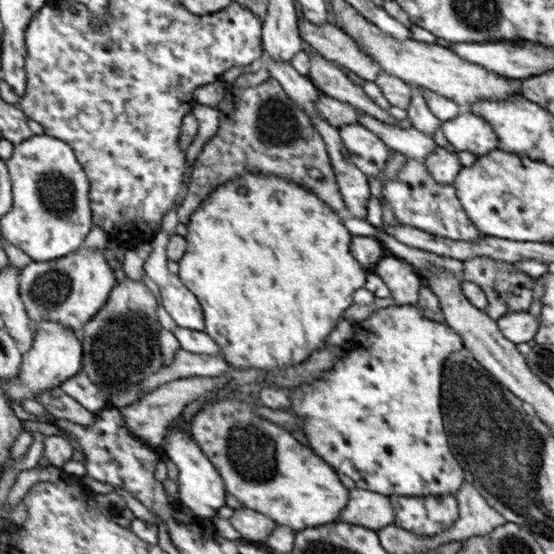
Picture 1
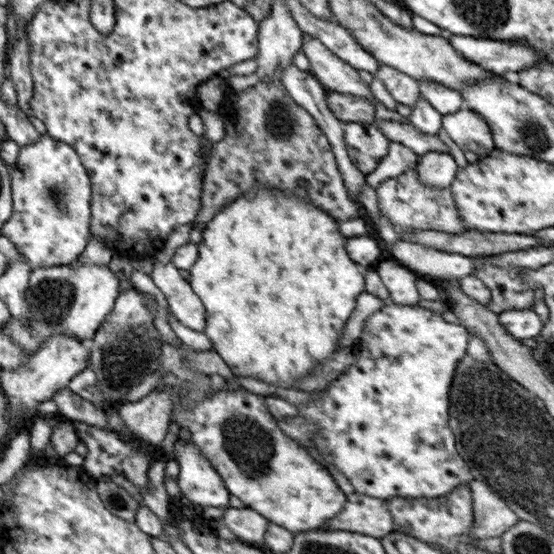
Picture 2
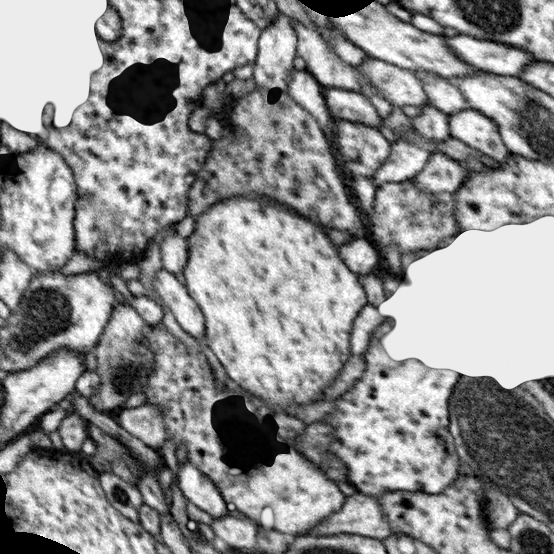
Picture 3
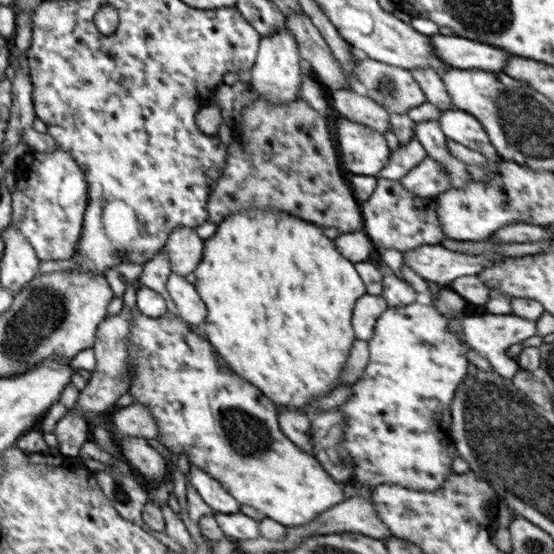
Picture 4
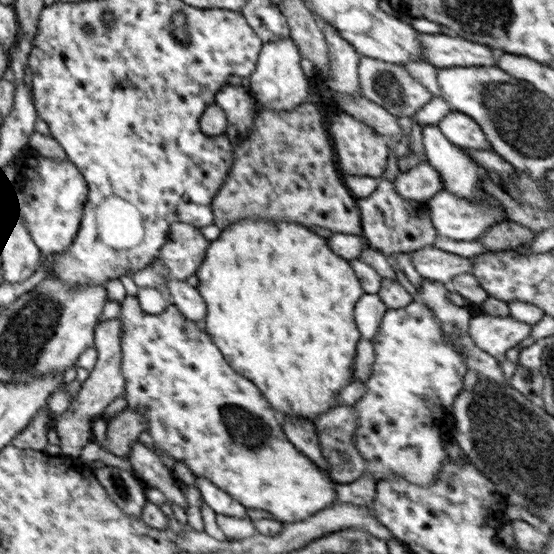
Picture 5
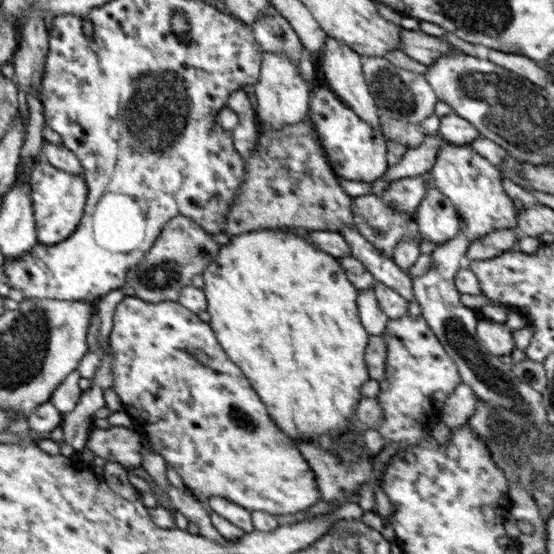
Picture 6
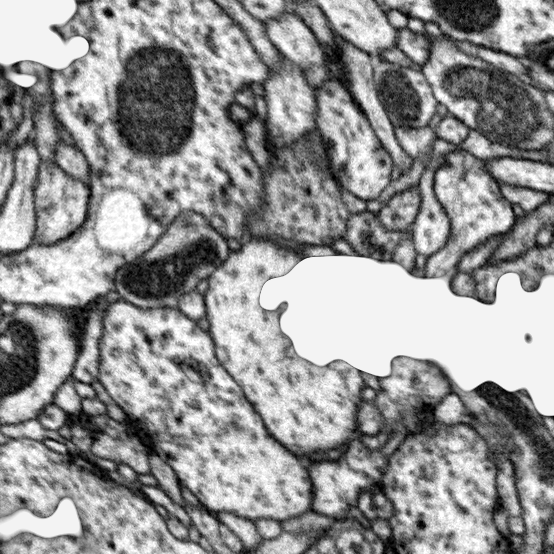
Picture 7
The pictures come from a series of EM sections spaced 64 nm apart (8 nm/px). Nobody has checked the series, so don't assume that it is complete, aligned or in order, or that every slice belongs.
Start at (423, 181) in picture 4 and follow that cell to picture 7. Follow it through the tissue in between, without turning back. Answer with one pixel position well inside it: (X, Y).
(400, 211)

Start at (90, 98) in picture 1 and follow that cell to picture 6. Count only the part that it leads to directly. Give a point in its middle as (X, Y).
(138, 106)

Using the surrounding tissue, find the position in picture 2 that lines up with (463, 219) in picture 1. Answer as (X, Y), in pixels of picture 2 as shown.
(462, 214)

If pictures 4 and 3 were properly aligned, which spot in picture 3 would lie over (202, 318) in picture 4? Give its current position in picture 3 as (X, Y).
(201, 325)

